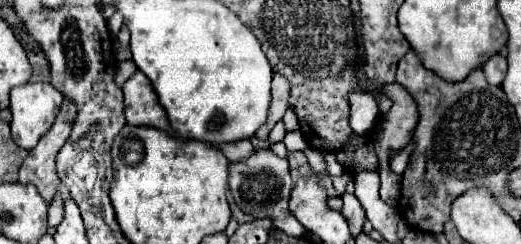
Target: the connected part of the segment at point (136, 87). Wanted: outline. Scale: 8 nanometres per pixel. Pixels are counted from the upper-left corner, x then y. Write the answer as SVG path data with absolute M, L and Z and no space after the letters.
M136 70L126 84L122 86L124 92L124 112L126 112L126 122L132 126L152 126L158 128L170 136L178 136L170 124L166 122L166 112L158 102L158 96L150 84L150 80Z

